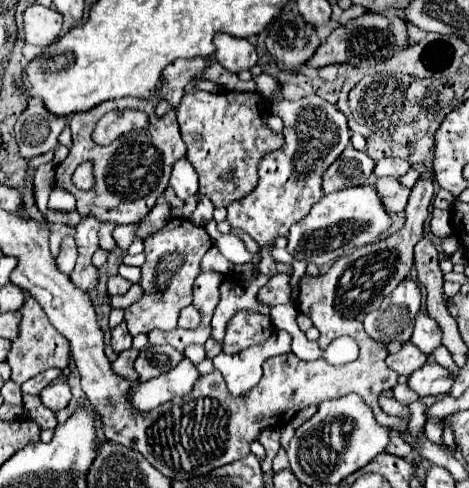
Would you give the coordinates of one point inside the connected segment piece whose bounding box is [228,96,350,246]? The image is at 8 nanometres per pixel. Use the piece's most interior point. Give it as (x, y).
(290, 184)

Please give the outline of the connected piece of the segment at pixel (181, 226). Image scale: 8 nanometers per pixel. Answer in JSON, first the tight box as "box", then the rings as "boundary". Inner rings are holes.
{"box":[124,218,212,336],"boundary":[[[170,218],[162,230],[150,234],[144,240],[144,256],[146,256],[146,262],[142,264],[142,278],[138,282],[140,288],[142,288],[142,296],[140,296],[138,302],[130,304],[124,310],[124,320],[126,320],[128,332],[132,336],[148,334],[154,328],[160,328],[160,330],[174,330],[176,328],[180,310],[192,302],[192,282],[200,274],[200,260],[202,260],[202,256],[210,248],[212,248],[212,240],[210,240],[208,232],[204,228],[200,228],[200,226],[194,226],[186,218]]]}

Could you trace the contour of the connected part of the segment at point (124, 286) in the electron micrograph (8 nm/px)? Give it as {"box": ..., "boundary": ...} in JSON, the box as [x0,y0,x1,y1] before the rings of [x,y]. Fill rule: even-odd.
{"box":[106,276,132,296],"boundary":[[[110,276],[108,278],[108,284],[106,284],[106,288],[108,288],[108,294],[110,296],[116,296],[116,294],[126,294],[128,292],[128,288],[130,288],[132,284],[128,282],[128,280],[124,280],[122,276]]]}

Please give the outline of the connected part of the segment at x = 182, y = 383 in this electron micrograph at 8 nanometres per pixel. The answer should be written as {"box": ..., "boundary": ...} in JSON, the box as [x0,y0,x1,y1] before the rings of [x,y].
{"box":[128,358,200,412],"boundary":[[[184,358],[176,366],[176,370],[164,372],[158,378],[138,382],[136,386],[132,386],[132,390],[128,392],[128,402],[138,412],[150,412],[174,396],[188,394],[196,378],[200,378],[200,374],[196,372],[194,364],[188,358]]]}

